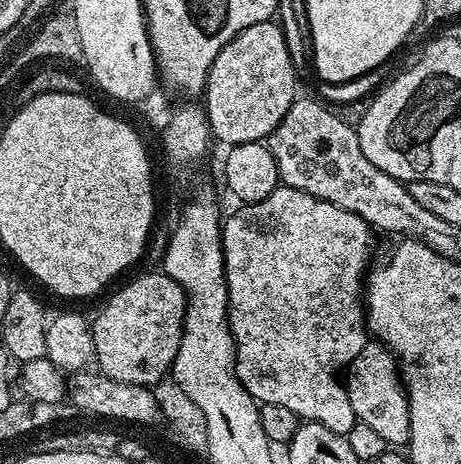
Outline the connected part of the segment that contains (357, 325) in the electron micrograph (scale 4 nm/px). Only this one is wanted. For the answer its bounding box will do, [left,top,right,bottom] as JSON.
[222,184,375,436]

